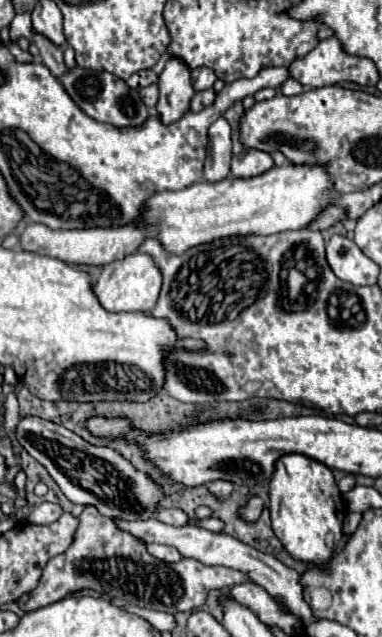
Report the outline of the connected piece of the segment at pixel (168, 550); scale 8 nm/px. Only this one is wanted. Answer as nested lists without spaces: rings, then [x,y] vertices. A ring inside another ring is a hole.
[[[150,543],[148,545],[148,553],[162,559],[162,561],[168,561],[168,563],[174,563],[174,561],[180,561],[182,555],[178,553],[178,549],[170,547],[170,545],[158,545],[158,543]]]

